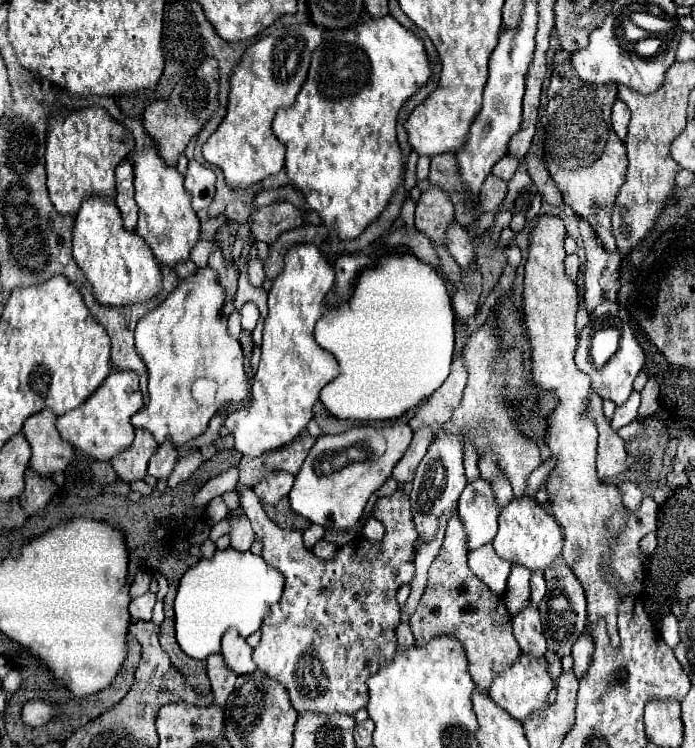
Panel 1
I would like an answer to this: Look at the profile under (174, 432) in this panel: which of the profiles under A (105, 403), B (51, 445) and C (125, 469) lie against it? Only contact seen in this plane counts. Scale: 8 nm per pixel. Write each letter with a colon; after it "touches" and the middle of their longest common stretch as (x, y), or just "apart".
A: touches (132, 416)
B: apart
C: touches (150, 434)

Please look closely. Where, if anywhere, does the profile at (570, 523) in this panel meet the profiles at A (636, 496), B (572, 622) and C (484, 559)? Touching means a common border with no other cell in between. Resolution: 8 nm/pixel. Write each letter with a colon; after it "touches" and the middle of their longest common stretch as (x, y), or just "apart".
A: touches (627, 506)
B: touches (582, 588)
C: apart

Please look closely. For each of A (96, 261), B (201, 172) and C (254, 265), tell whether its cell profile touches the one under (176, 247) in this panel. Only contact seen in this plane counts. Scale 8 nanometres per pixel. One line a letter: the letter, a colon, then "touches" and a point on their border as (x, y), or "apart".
A: touches (148, 248)
B: touches (188, 195)
C: apart

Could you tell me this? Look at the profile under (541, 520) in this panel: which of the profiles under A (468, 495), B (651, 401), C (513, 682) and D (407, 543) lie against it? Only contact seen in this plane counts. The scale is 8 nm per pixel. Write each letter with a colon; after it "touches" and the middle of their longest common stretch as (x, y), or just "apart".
A: touches (497, 526)
B: apart
C: apart
D: apart

